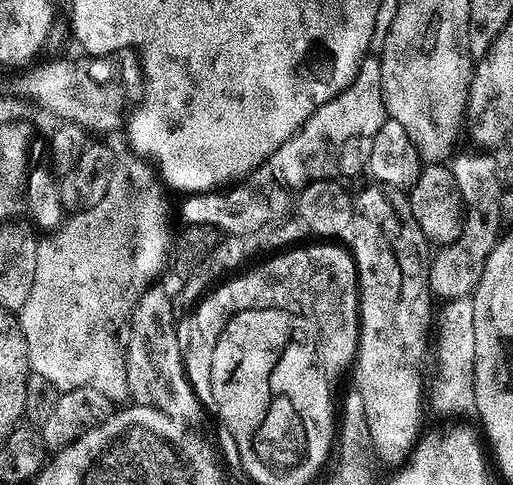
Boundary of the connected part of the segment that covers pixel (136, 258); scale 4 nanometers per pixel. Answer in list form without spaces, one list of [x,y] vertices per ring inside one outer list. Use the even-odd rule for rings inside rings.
[[[121,150],[117,154],[110,185],[106,185],[106,197],[90,209],[75,212],[63,226],[49,234],[52,235],[49,239],[41,238],[36,249],[34,286],[18,313],[18,322],[26,341],[31,374],[46,377],[61,393],[85,387],[113,401],[129,398],[124,360],[128,322],[142,288],[155,280],[152,278],[170,259],[170,235],[168,239],[164,228],[165,184],[154,173],[153,164],[143,158],[136,159],[137,152],[133,151]]]

